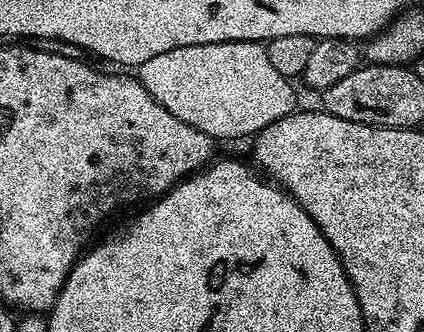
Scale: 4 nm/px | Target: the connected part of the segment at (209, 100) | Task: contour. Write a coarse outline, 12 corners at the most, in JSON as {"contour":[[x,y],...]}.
{"contour":[[227,41],[143,61],[143,89],[215,141],[298,106],[264,46]]}

